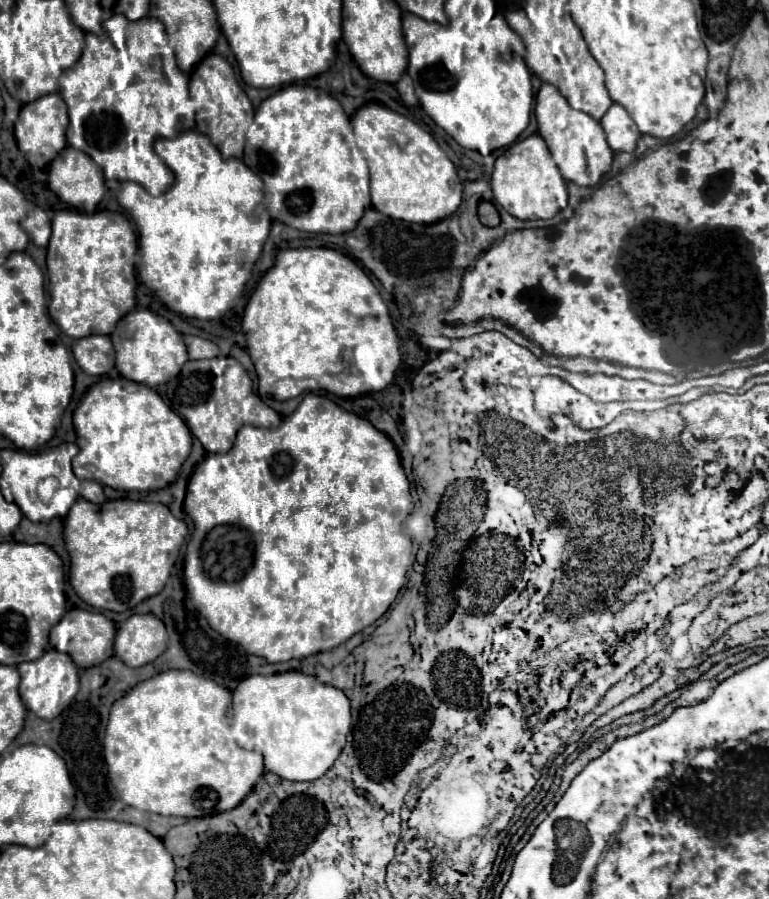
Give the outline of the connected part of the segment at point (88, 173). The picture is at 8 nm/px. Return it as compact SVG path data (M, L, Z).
M65 147L51 163L51 171L49 171L49 187L53 193L59 195L61 201L65 201L67 205L75 207L81 213L93 213L97 203L103 199L105 195L105 177L101 167L83 151L73 149L73 147Z

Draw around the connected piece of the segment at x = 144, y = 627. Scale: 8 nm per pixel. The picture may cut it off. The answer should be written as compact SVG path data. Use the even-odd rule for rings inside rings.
M153 613L131 615L115 635L115 655L129 667L143 667L167 649L167 631Z

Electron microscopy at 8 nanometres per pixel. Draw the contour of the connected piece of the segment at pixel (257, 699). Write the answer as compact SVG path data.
M299 671L277 675L251 675L239 683L233 691L233 737L243 749L261 751L265 757L265 769L287 781L315 781L323 777L347 743L351 731L349 699L337 687L321 683L313 675Z

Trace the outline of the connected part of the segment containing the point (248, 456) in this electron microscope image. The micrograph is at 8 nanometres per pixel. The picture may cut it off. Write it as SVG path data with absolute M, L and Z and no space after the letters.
M305 395L301 405L283 419L275 429L261 429L243 425L237 431L237 439L227 453L207 455L193 471L189 479L185 503L185 513L193 519L193 535L187 545L185 555L185 589L195 609L207 619L211 629L215 629L227 641L243 647L247 653L265 657L269 663L303 659L321 651L331 651L333 647L343 645L351 635L373 625L395 601L399 589L406 585L408 568L414 563L416 554L413 551L411 537L403 531L403 521L413 509L409 481L399 463L399 453L393 443L377 431L369 421L347 413L327 397Z

